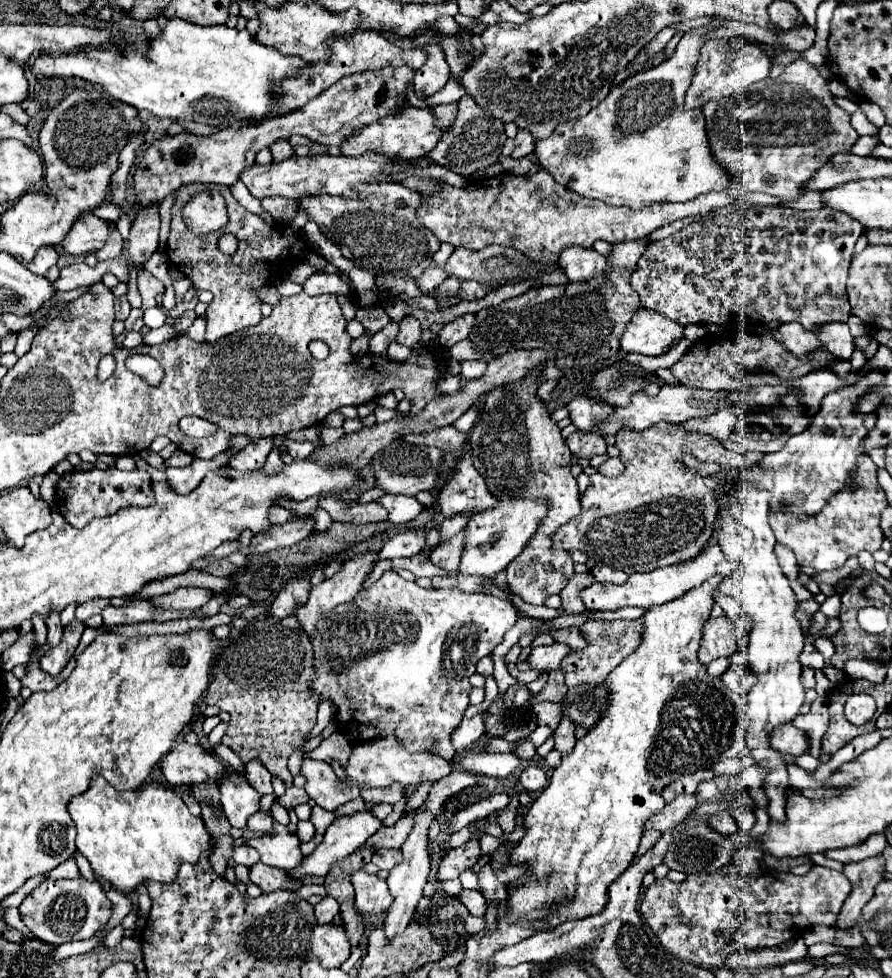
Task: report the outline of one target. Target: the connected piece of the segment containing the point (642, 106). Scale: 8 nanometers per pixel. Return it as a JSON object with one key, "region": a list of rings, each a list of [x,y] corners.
{"region":[[[711,15],[707,25],[699,29],[689,29],[681,37],[675,53],[669,59],[661,61],[657,67],[627,77],[623,83],[615,85],[609,91],[609,95],[585,117],[559,125],[551,137],[535,141],[535,155],[541,167],[551,171],[557,183],[583,197],[599,199],[607,205],[627,205],[631,209],[649,207],[653,203],[691,201],[697,199],[699,195],[731,187],[735,183],[733,175],[725,171],[725,167],[721,167],[713,157],[709,137],[705,131],[703,111],[701,109],[687,111],[683,107],[685,91],[689,89],[691,77],[695,73],[693,67],[699,61],[699,51],[703,49],[703,43],[707,41],[705,35],[721,27],[723,21],[725,21],[723,17]]]}

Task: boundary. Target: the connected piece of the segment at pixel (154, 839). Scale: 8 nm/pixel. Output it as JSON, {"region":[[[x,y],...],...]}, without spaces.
{"region":[[[95,777],[91,787],[73,797],[67,809],[77,827],[77,849],[89,859],[97,877],[105,879],[111,887],[125,895],[135,893],[137,885],[143,885],[145,881],[171,883],[175,881],[181,863],[187,861],[195,865],[203,855],[211,853],[211,835],[207,833],[203,819],[191,815],[173,789],[157,783],[145,783],[139,791],[117,791],[103,777]]]}

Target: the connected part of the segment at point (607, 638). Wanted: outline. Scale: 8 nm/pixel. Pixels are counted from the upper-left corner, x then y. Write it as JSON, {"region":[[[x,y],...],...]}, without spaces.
{"region":[[[585,621],[581,627],[589,647],[583,651],[575,651],[563,659],[561,669],[565,673],[565,685],[577,687],[583,683],[595,687],[603,682],[613,667],[625,659],[625,653],[635,651],[641,639],[641,623],[639,621]]]}

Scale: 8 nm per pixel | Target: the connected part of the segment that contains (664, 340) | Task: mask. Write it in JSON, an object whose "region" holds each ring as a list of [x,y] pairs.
{"region":[[[639,309],[621,337],[625,353],[663,355],[683,339],[683,325],[651,309]]]}

